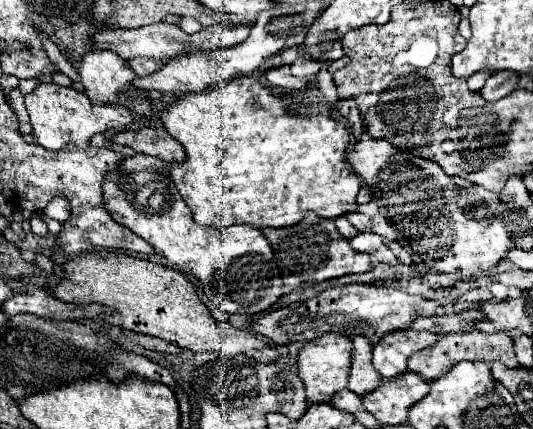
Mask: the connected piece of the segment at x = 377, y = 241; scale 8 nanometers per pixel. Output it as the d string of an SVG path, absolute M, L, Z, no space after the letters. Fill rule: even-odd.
M369 232L357 234L355 238L351 238L351 246L357 252L379 254L379 256L383 256L383 262L387 262L387 264L397 264L393 252L387 248L387 242L381 236L377 236L377 234L369 234Z

